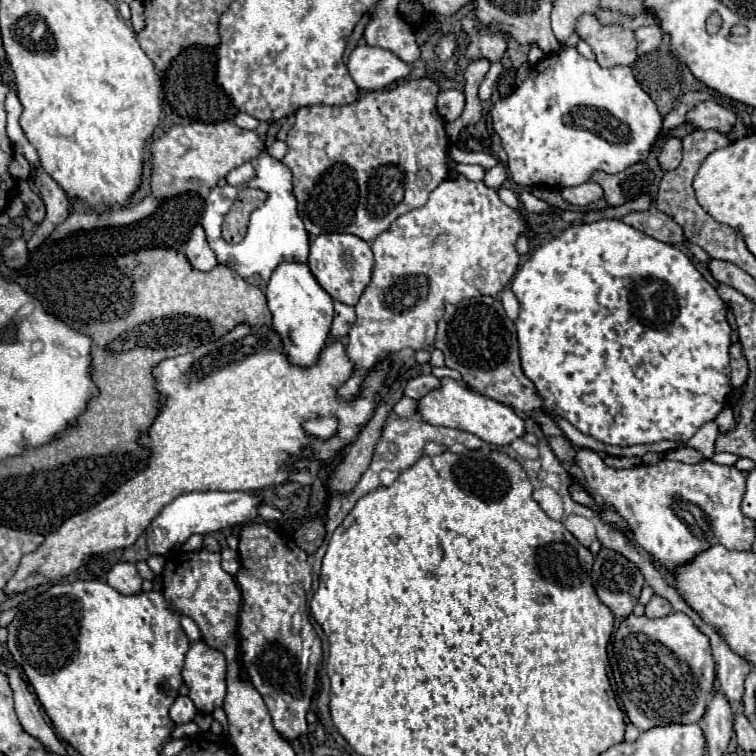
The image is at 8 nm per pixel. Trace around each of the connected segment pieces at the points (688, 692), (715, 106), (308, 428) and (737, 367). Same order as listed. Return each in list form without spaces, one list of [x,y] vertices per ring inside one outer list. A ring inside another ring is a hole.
[[[672,612],[656,620],[630,614],[620,622],[612,650],[616,692],[630,722],[640,732],[654,726],[694,724],[704,716],[714,684],[712,652],[708,638],[686,614]]]
[[[700,102],[686,114],[686,122],[698,130],[728,134],[736,124],[736,114],[718,102]]]
[[[318,416],[318,418],[310,418],[306,422],[302,422],[304,434],[308,438],[318,438],[318,440],[330,440],[332,436],[336,436],[338,430],[338,418],[332,416]]]
[[[732,344],[730,346],[730,384],[738,388],[746,382],[746,378],[748,378],[748,364],[742,358],[740,344]]]

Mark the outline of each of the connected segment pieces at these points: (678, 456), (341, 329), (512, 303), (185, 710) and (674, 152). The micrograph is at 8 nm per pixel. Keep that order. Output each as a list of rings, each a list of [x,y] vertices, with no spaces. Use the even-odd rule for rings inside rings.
[[[690,447],[682,448],[682,450],[668,450],[664,456],[669,460],[680,460],[680,462],[686,464],[696,464],[696,462],[704,460],[702,452],[698,452],[698,450]]]
[[[334,302],[334,322],[332,322],[332,336],[336,340],[344,338],[352,324],[354,324],[356,316],[354,316],[354,308],[352,306],[346,306],[342,302]]]
[[[506,288],[506,290],[502,292],[500,300],[502,300],[502,306],[504,306],[504,310],[506,310],[508,318],[516,320],[516,318],[518,318],[518,308],[520,308],[520,304],[516,302],[516,296],[512,294],[512,290],[510,290],[510,288]]]
[[[178,696],[176,702],[170,706],[170,718],[176,726],[192,722],[196,716],[196,708],[188,696]]]
[[[666,138],[664,140],[664,146],[660,148],[660,154],[658,154],[658,162],[660,162],[660,168],[664,170],[674,170],[682,160],[682,140],[680,138]]]

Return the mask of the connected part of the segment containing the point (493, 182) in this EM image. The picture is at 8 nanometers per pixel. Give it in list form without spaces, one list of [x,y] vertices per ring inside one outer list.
[[[499,162],[496,166],[486,172],[483,181],[488,187],[497,189],[503,185],[506,178],[506,167],[503,163]]]

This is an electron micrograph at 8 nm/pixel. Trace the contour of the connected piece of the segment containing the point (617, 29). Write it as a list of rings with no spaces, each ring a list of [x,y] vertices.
[[[582,14],[576,22],[576,34],[580,36],[580,40],[584,40],[592,52],[596,54],[596,62],[604,68],[612,68],[612,66],[632,66],[632,62],[636,62],[638,52],[636,52],[636,36],[632,30],[620,26],[620,24],[602,24],[596,16],[592,14]]]

